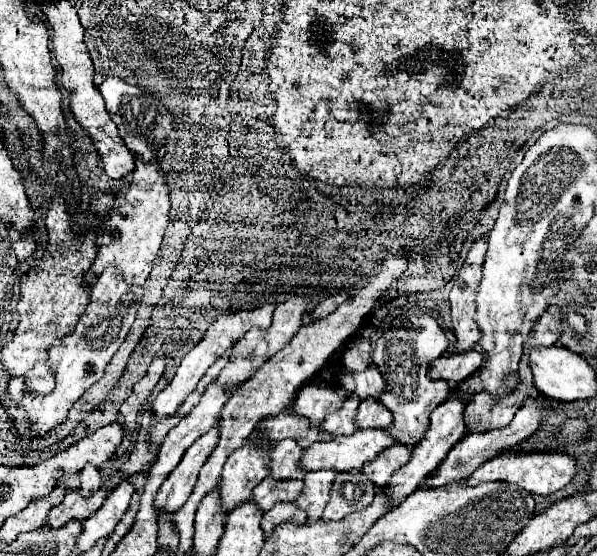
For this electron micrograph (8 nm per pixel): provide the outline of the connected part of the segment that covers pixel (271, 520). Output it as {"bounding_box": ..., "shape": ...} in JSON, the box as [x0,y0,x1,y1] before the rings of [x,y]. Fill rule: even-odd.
{"bounding_box":[261,503,307,539],"shape":[[[277,503],[273,509],[269,509],[263,519],[261,519],[261,529],[265,529],[265,539],[269,537],[269,533],[275,529],[275,525],[279,523],[305,523],[307,515],[305,511],[301,511],[295,503]]]}

